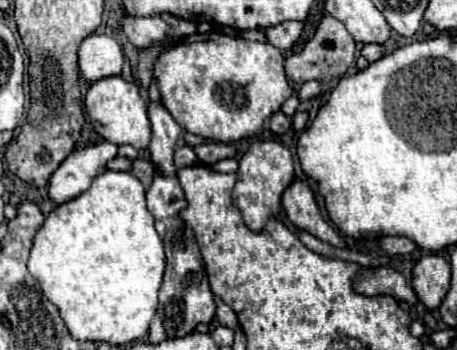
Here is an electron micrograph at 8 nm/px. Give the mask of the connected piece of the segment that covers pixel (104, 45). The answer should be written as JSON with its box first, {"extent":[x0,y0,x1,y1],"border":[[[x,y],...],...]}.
{"extent":[79,35,123,83],"border":[[[89,35],[79,47],[79,73],[87,83],[121,75],[123,51],[109,35]]]}

